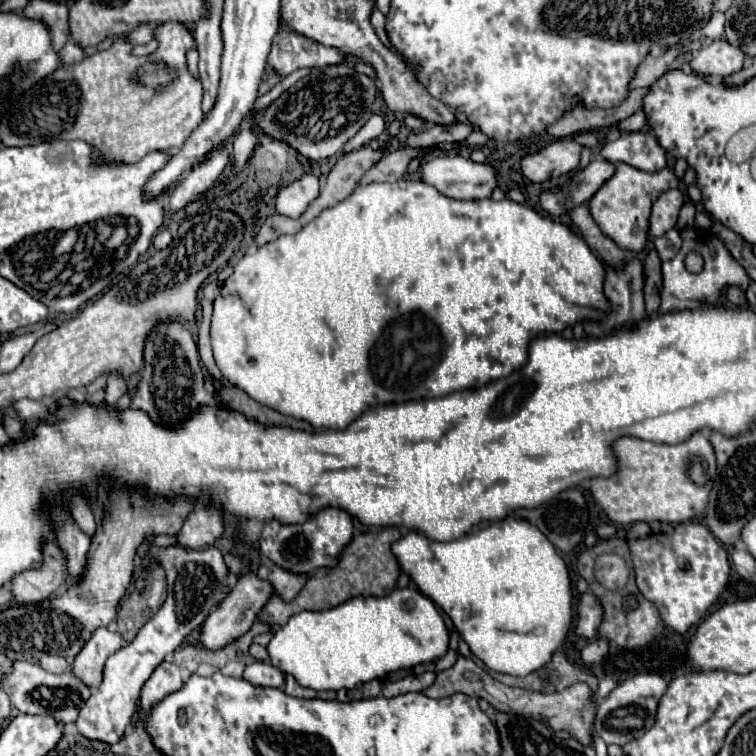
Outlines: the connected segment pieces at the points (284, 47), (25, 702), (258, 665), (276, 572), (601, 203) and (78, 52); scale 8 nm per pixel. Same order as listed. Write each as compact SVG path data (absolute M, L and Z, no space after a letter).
M277 32L273 38L269 66L275 66L279 74L291 74L299 68L321 68L341 62L341 52L337 48L321 46L315 40Z
M25 660L15 662L15 672L11 672L11 676L3 680L1 688L9 694L11 704L19 712L55 716L57 720L63 720L65 724L73 724L77 720L79 708L91 696L91 688L87 684L83 684L71 670L65 670L63 674L51 674L51 672L43 670L39 664L31 664Z
M253 662L251 666L245 668L243 678L255 686L273 686L273 688L285 686L285 674L267 662Z
M275 564L259 566L257 574L259 574L259 578L269 580L273 584L273 588L275 588L275 594L279 594L283 600L293 600L307 582L305 574L293 574L293 572L283 570L283 568L275 566Z
M617 164L615 176L599 188L599 192L591 198L589 208L591 216L601 228L601 232L611 238L621 250L629 252L643 252L649 242L649 216L653 202L669 188L677 188L679 178L675 176L673 168L663 168L661 172L643 172L637 168L631 168L629 164Z
M69 40L61 50L59 50L59 60L63 64L77 64L79 60L83 60L83 48L79 48L77 44L73 44L73 40Z

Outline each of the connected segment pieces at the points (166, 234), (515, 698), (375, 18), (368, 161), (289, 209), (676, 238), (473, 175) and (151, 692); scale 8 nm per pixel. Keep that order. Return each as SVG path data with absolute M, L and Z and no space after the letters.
M161 228L161 230L155 234L155 238L153 238L153 248L155 248L155 250L163 250L163 248L167 248L167 246L171 244L171 240L173 240L173 234L171 234L167 228Z
M459 654L455 666L449 668L449 670L439 672L435 684L429 686L423 692L429 698L445 698L445 696L451 696L451 694L457 694L457 692L463 692L463 694L469 694L469 696L475 696L475 698L483 698L495 710L513 712L513 714L521 714L521 716L531 716L531 718L535 718L539 722L545 722L551 730L569 732L583 746L593 746L593 734L595 734L593 724L595 724L597 702L593 698L593 690L583 682L573 684L573 686L569 686L569 688L565 688L561 692L555 692L555 694L539 694L539 692L531 692L531 690L523 690L523 688L511 688L511 686L505 686L499 680L491 678L473 660Z
M373 10L373 14L371 14L371 24L373 24L373 28L375 28L375 32L377 32L379 40L383 40L383 42L387 44L387 36L383 36L383 24L385 24L385 16L383 16L379 10Z
M355 150L355 152L349 152L347 156L343 156L335 168L331 170L331 174L327 178L333 178L329 180L323 188L321 188L321 196L319 198L325 198L325 208L327 206L333 206L337 204L339 200L347 198L355 188L357 188L357 182L359 178L375 164L383 158L383 152L381 150Z
M305 174L301 180L283 188L277 194L277 212L289 218L299 218L307 206L319 196L319 180L313 174Z
M673 228L671 232L667 232L667 234L659 236L659 238L655 238L653 244L655 244L655 248L657 248L661 260L671 260L671 258L675 258L675 254L677 254L679 248L681 248L679 230Z
M459 154L433 156L421 166L421 180L435 186L439 194L455 200L479 200L489 198L497 176L487 164L475 164Z
M161 662L141 688L141 718L147 714L147 708L155 704L155 700L161 700L163 696L179 690L181 686L183 680L179 666L175 666L173 662Z

